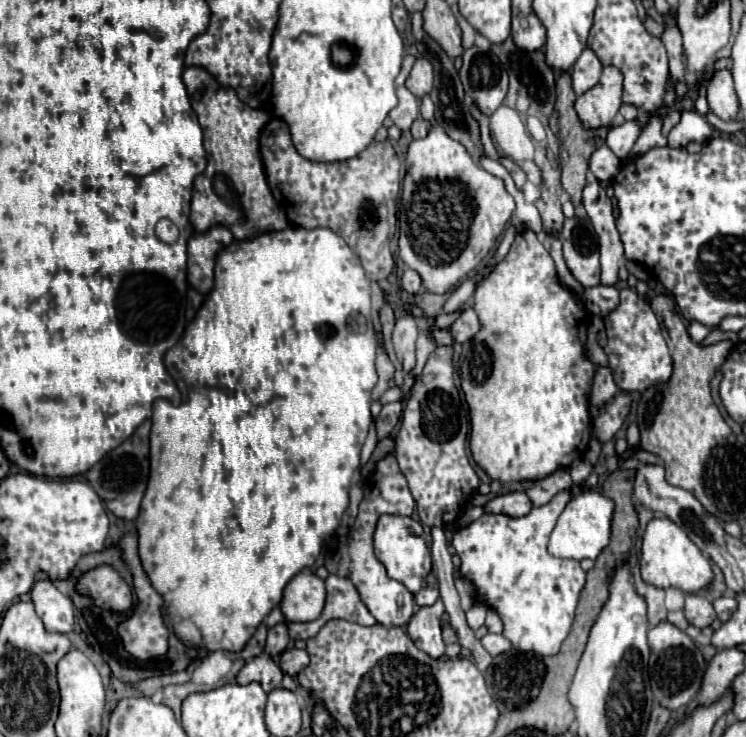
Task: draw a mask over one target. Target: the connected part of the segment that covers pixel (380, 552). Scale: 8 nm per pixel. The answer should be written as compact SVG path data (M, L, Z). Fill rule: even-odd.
M390 514L380 516L374 532L374 552L376 552L376 558L386 566L388 576L402 582L414 594L422 588L424 578L432 568L424 528L418 520L408 516L390 516Z

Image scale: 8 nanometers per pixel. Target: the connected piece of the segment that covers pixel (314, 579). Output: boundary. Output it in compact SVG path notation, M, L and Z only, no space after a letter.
M300 572L288 582L288 588L284 588L280 610L286 622L312 622L320 618L324 600L324 580L316 574Z

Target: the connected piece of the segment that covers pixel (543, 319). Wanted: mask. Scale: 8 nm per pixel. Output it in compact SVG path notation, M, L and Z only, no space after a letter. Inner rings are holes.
M524 228L516 234L508 256L476 288L474 310L482 326L470 346L464 346L460 362L462 390L470 406L472 458L490 478L500 482L520 482L528 476L548 476L556 468L568 468L584 456L592 436L588 402L598 364L586 356L590 316L560 284L548 250L532 230Z

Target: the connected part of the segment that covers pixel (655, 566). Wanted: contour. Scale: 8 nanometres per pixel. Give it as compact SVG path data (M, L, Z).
M654 518L642 540L642 560L640 560L642 580L656 588L678 588L684 594L694 594L712 584L714 572L710 558L706 558L698 546L686 536L686 532L668 518Z

